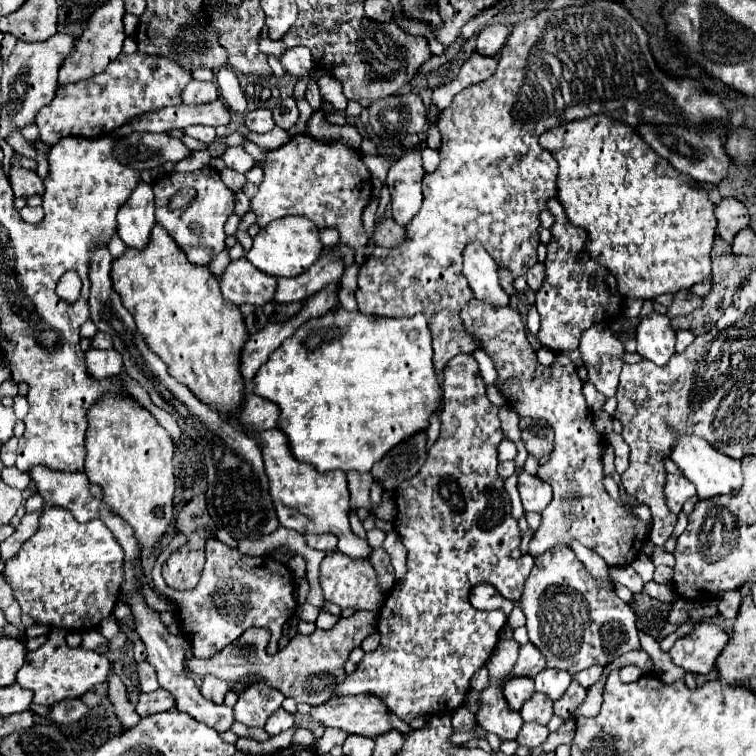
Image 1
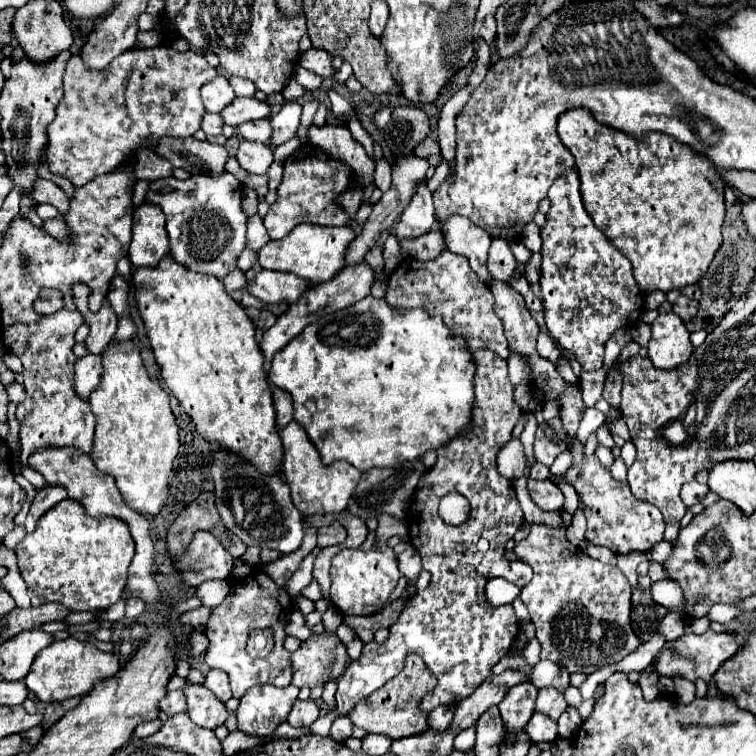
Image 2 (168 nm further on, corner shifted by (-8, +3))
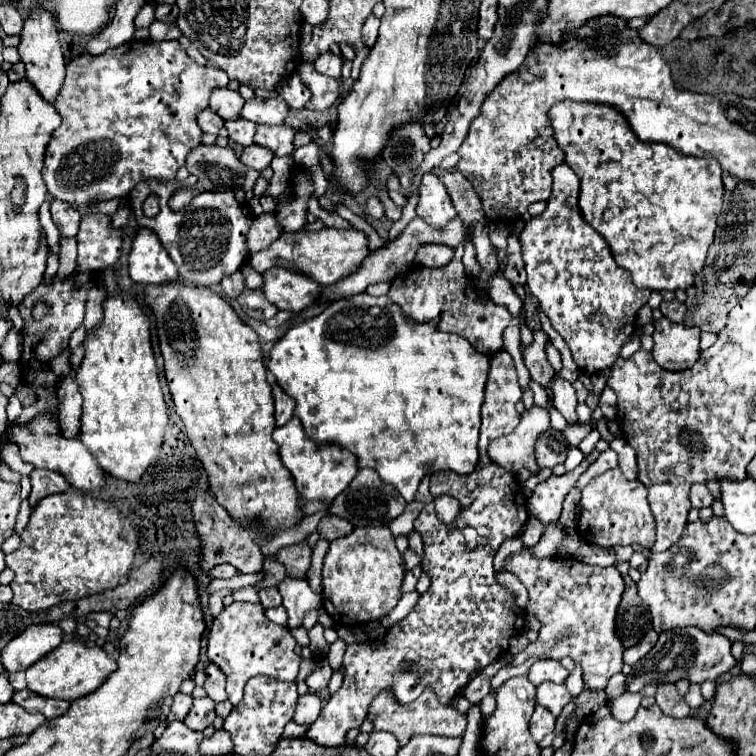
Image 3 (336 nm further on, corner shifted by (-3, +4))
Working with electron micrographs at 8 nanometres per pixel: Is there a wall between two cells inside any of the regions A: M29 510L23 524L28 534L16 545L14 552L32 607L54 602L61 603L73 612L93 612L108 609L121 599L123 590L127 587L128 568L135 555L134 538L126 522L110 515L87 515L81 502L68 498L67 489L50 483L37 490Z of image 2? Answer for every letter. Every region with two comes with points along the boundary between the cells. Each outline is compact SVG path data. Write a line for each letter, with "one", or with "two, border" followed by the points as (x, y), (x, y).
A: two, border (67, 498), (56, 502), (28, 533)

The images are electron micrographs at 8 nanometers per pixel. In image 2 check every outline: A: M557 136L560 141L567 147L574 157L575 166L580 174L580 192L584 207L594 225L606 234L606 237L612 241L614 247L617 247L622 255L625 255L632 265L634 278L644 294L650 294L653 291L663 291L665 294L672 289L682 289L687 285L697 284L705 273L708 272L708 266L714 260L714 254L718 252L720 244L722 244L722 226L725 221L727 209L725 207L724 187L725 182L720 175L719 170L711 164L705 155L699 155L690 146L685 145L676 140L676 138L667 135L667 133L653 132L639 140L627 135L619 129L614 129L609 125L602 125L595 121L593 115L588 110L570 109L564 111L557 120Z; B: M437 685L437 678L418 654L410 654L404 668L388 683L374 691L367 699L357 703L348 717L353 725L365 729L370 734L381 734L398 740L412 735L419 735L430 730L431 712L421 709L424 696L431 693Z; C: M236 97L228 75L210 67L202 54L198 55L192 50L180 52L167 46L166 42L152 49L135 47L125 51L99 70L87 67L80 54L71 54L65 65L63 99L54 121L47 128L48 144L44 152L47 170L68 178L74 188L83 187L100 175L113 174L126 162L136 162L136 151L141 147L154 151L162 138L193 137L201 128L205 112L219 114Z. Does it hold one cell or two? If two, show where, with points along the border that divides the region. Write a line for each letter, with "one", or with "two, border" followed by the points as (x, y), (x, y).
A: one
B: one
C: two, border (221, 72), (212, 80), (209, 80), (199, 91), (206, 111)

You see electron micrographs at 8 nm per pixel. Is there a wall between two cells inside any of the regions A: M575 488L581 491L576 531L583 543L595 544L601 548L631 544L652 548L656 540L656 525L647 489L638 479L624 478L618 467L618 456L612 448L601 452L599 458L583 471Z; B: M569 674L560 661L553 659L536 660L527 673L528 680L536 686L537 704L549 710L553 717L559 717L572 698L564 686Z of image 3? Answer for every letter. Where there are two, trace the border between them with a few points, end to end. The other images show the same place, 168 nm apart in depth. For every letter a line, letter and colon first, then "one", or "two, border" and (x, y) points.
A: two, border (617, 467), (595, 475), (582, 488), (582, 491)
B: two, border (563, 685), (546, 680), (536, 686)

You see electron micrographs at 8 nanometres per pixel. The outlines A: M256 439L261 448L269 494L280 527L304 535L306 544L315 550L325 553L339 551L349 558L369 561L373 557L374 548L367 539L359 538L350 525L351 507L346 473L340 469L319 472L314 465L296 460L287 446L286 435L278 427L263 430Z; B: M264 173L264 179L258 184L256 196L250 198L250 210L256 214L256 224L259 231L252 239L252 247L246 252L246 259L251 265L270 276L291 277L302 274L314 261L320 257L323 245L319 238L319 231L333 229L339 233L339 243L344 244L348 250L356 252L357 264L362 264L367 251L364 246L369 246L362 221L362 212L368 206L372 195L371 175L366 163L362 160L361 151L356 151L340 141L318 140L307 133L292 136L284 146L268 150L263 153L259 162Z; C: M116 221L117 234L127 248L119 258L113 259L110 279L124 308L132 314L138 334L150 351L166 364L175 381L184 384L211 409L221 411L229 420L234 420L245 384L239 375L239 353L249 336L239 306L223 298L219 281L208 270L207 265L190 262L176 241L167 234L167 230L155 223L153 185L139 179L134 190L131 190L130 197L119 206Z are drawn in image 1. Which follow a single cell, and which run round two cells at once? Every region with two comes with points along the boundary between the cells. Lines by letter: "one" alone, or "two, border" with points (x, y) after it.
A: two, border (304, 535), (311, 532), (330, 532), (336, 539), (337, 550)
B: two, border (259, 227), (278, 217), (301, 215), (307, 217), (319, 230)
C: two, border (155, 223), (151, 227), (148, 240), (143, 247), (127, 247)

